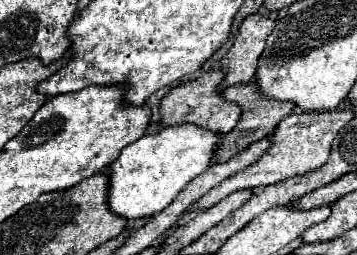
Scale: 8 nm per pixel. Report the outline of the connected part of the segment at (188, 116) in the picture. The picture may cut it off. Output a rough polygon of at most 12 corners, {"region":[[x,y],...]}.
{"region":[[222,71],[174,87],[160,101],[164,127],[192,123],[228,133],[238,105],[216,91]]}

